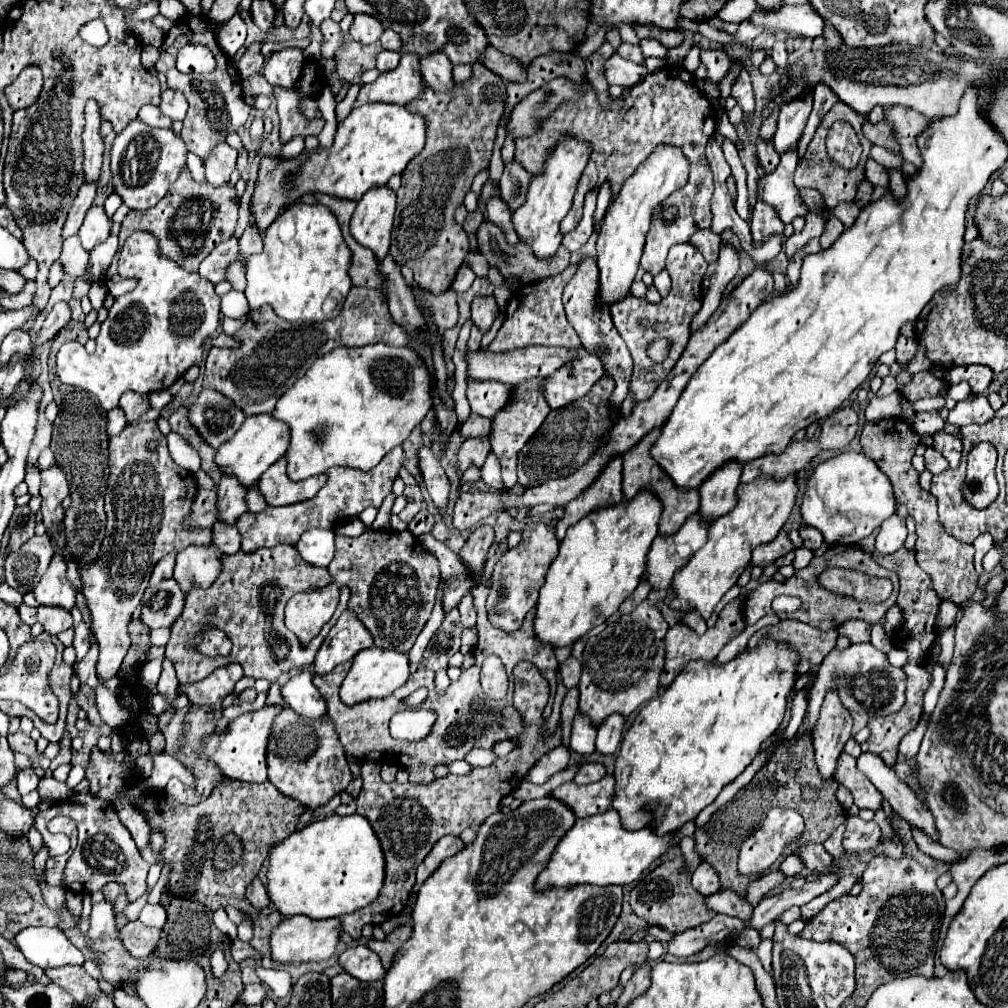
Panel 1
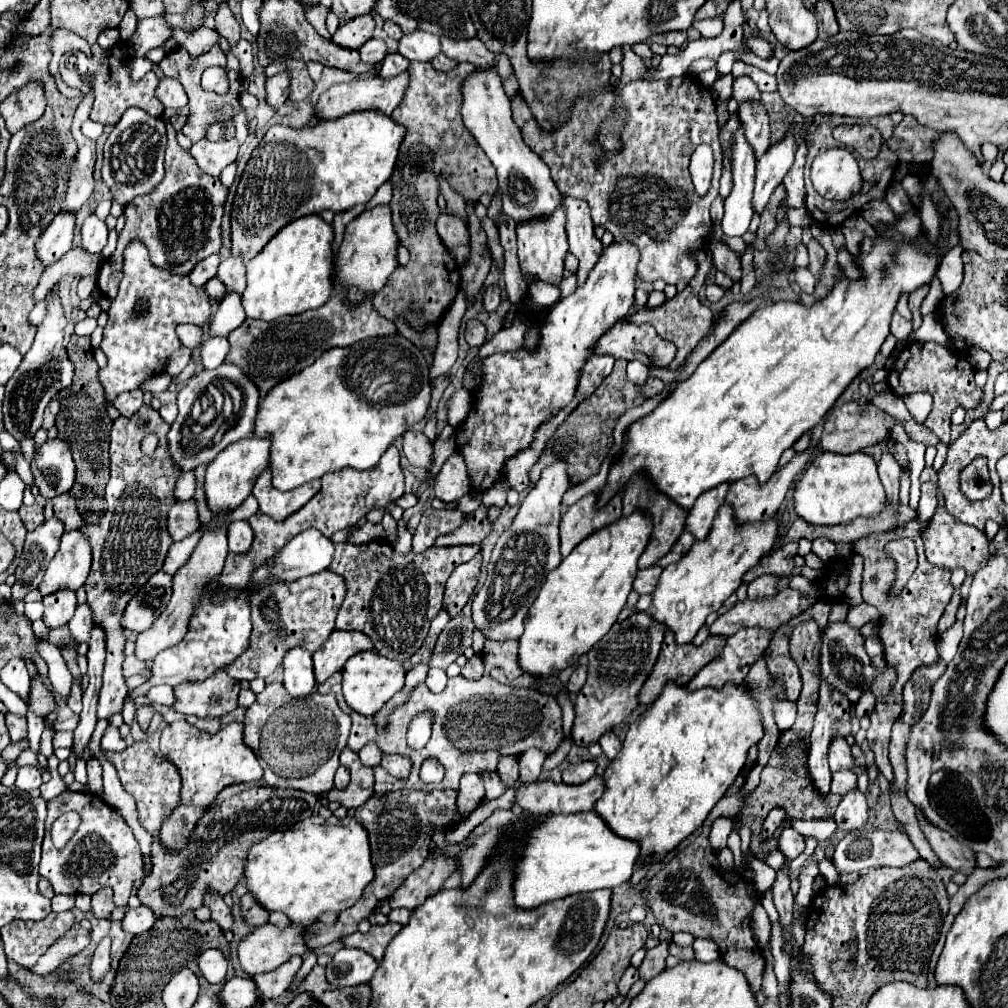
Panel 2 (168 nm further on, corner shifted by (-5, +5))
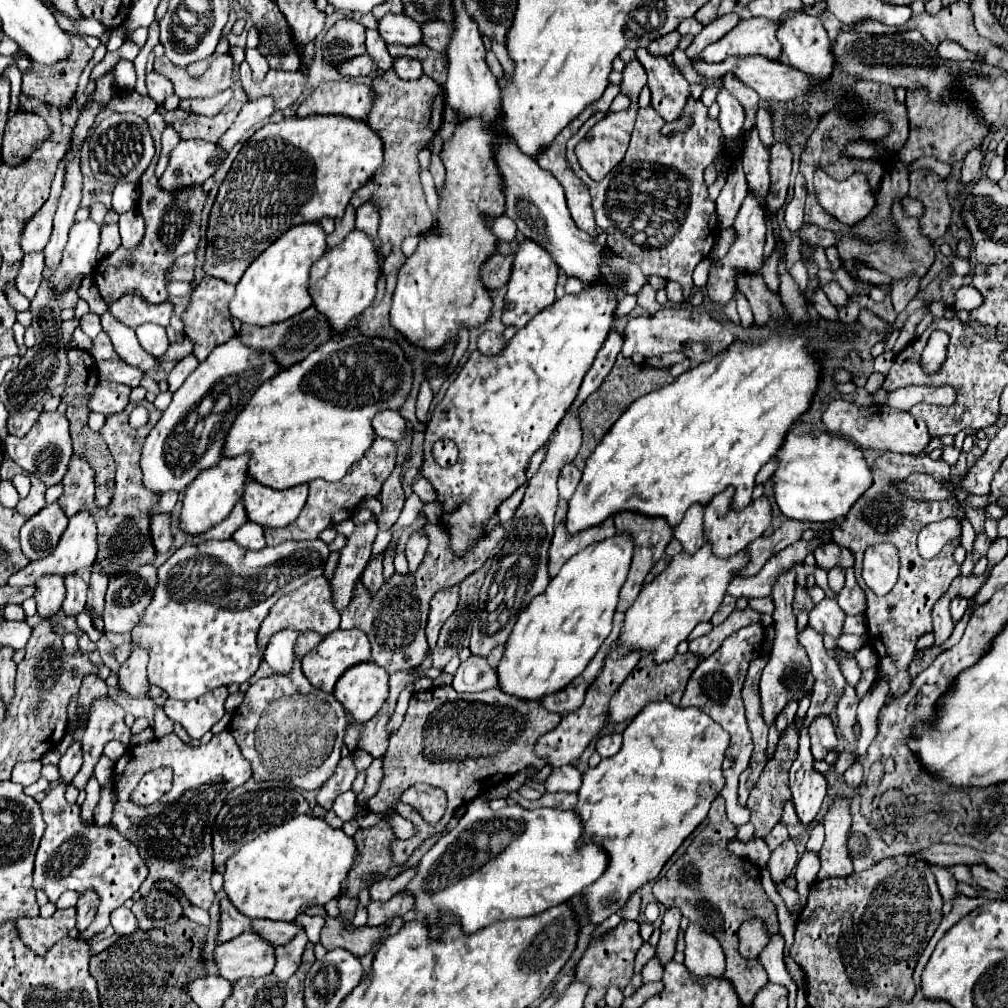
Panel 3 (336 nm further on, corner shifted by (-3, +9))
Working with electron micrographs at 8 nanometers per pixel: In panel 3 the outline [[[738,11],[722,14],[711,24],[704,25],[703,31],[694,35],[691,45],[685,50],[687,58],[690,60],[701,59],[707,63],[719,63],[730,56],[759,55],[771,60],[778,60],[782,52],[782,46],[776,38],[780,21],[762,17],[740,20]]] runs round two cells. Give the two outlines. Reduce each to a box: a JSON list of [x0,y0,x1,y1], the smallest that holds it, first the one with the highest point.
[[685,10,740,60],[696,17,782,63]]

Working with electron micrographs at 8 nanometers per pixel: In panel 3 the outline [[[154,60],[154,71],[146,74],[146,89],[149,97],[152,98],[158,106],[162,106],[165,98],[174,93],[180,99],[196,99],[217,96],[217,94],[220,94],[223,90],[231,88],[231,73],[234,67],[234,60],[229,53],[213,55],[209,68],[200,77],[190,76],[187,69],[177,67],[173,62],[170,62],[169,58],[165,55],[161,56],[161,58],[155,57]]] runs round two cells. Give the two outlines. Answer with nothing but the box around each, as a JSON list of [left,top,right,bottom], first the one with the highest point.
[[154,53,234,99],[146,71,174,106]]

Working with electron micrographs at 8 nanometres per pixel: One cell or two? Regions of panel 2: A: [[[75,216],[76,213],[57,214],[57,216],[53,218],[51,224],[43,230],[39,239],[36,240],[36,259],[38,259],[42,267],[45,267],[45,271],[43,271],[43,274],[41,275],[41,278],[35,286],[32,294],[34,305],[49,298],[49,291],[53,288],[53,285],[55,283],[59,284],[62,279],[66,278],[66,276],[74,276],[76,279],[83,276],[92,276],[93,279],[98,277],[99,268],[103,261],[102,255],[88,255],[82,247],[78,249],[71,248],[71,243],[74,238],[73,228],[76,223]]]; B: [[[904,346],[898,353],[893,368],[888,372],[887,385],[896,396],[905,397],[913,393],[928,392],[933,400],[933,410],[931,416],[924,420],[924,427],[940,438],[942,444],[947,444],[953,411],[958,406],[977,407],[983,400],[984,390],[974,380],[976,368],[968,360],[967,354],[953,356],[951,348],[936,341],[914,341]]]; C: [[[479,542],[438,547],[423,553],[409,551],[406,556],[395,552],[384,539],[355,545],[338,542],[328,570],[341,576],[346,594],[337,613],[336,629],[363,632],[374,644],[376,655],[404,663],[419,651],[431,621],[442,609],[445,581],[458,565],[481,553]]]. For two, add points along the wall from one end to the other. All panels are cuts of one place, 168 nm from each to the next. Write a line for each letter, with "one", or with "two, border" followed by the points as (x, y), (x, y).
A: two, border (71, 249), (56, 262), (45, 267)
B: one
C: one

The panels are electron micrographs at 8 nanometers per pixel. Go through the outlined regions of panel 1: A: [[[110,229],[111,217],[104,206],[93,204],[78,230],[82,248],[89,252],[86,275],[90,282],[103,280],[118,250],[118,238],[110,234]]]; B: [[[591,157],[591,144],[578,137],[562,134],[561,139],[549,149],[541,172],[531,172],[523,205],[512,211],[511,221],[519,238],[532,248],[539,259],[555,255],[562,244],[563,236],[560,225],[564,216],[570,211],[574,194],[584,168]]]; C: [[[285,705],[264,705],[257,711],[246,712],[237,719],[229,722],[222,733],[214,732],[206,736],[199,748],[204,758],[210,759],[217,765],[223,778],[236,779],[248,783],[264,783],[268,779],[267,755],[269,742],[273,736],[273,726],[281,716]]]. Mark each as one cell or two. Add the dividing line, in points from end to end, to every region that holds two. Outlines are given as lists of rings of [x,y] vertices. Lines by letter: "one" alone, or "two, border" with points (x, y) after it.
A: two, border (111, 234), (99, 243), (88, 251)
B: one
C: one

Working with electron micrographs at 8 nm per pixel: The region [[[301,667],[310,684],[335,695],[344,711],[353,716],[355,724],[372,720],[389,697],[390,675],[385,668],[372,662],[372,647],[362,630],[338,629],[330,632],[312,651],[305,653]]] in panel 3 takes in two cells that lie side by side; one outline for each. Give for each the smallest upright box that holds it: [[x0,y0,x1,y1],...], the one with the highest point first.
[[301,630,372,693],[332,661,390,723]]

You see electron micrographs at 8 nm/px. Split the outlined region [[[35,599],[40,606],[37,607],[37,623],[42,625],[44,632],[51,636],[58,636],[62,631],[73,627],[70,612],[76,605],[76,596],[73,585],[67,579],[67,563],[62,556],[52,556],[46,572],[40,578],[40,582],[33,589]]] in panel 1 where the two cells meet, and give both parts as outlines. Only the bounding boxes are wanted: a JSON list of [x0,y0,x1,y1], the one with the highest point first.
[[33,556,76,611],[37,605,72,636]]

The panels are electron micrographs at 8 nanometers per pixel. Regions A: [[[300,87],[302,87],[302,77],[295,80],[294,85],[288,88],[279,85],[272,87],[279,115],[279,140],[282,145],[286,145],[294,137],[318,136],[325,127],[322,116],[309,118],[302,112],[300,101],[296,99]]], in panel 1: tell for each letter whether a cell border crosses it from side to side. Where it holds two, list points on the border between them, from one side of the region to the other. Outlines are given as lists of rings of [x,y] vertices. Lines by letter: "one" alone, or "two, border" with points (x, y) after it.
A: one

